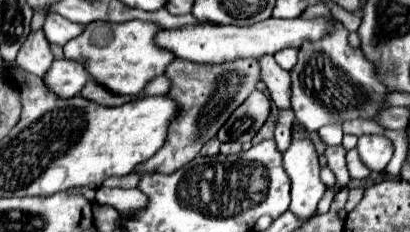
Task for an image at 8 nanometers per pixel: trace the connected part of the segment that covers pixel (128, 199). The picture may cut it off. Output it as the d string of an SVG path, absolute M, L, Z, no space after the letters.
M99 187L95 193L95 201L107 203L117 211L135 211L137 207L147 205L147 197L141 195L139 189L107 189Z

